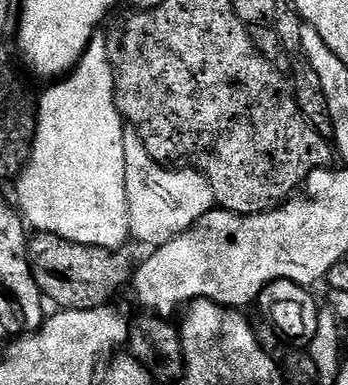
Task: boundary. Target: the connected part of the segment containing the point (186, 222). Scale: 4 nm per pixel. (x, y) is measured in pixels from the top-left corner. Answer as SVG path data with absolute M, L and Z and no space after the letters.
M132 129L124 137L124 181L128 201L130 239L147 243L147 248L163 247L215 210L210 182L189 165L157 163L144 149L144 141Z

